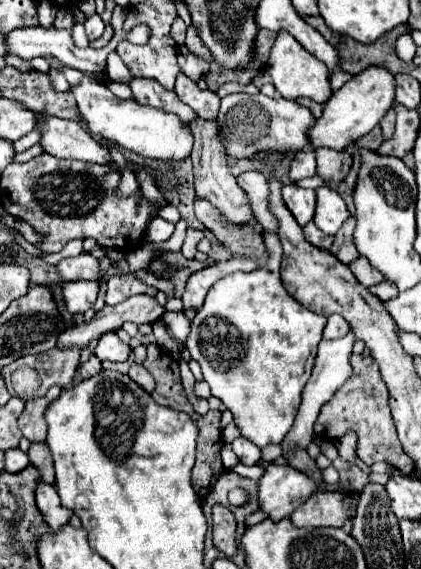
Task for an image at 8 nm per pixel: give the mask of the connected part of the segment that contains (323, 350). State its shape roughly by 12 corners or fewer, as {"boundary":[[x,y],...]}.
{"boundary":[[355,331],[323,339],[283,457],[307,449],[319,409],[351,375]]}

